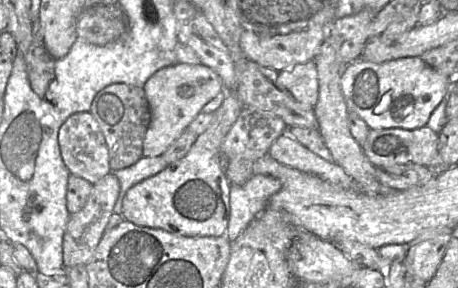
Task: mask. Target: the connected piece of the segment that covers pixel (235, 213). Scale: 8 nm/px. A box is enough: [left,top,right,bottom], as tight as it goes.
[225,175,281,242]

